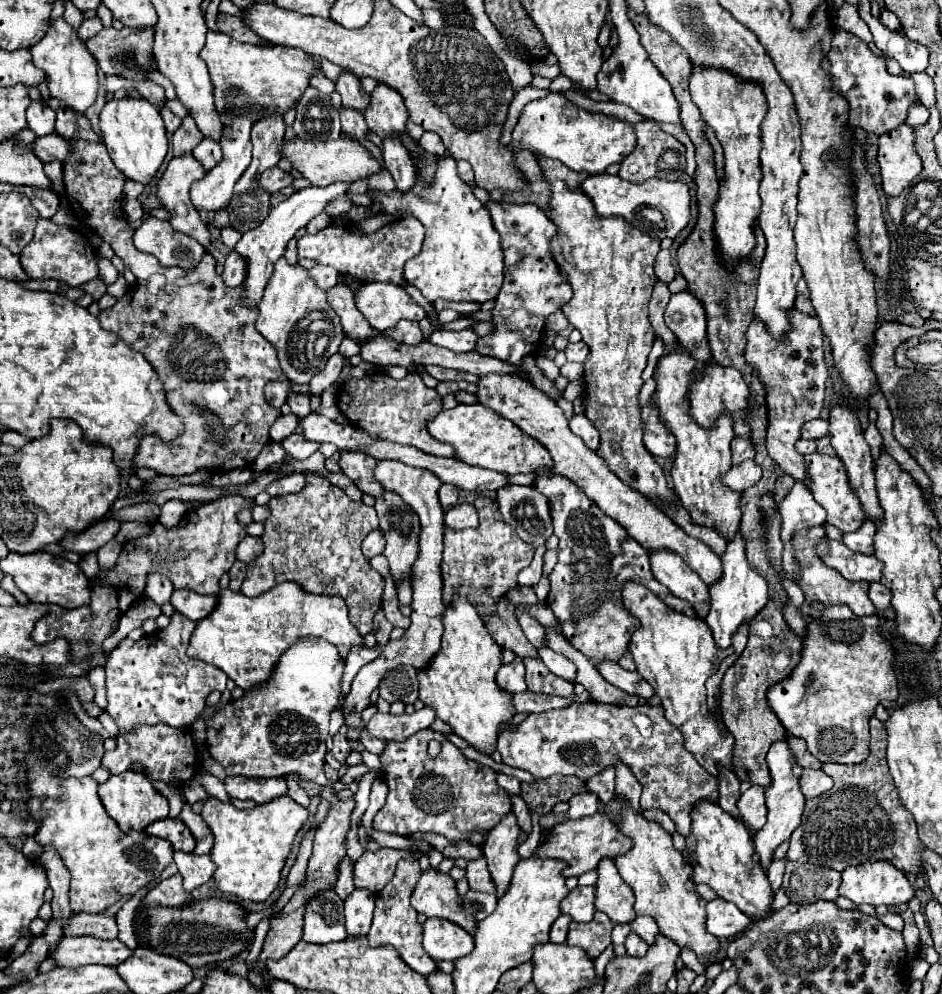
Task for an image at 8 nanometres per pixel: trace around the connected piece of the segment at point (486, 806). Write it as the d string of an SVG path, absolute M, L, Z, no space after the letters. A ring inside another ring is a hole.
M422 729L404 741L386 741L380 763L388 797L374 817L374 829L404 837L412 833L436 833L460 841L468 839L474 831L490 831L498 819L512 809L508 793L496 783L496 773L490 767L486 767L484 773L484 767L468 759L444 733ZM432 739L442 743L442 751L436 759L430 759L426 753L428 741Z

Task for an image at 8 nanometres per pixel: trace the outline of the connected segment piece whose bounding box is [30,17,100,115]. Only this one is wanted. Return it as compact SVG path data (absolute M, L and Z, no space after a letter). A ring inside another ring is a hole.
M62 17L48 29L46 37L36 43L32 49L32 59L38 69L46 73L50 95L64 101L68 109L76 113L86 113L86 109L96 101L100 79L98 79L98 63L96 59L86 51L82 39L78 39L76 29L72 29Z

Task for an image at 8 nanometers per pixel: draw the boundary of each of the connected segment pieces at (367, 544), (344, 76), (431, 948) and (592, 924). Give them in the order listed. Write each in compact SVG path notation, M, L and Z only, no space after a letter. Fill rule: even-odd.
M374 529L374 531L370 531L370 533L366 535L366 539L362 541L362 553L364 553L368 559L374 557L374 555L380 555L384 543L386 543L386 539L384 539L382 531Z
M342 69L340 77L336 81L336 91L342 95L342 105L346 105L346 107L364 111L366 103L370 103L370 95L362 89L360 79L348 69Z
M430 917L424 923L422 945L434 961L454 961L468 955L474 947L474 941L472 935L460 925L448 919Z
M596 911L594 919L588 923L576 923L576 921L570 923L566 943L584 949L590 959L596 959L612 943L610 941L612 929L614 921L610 921L610 917L606 917L604 913Z

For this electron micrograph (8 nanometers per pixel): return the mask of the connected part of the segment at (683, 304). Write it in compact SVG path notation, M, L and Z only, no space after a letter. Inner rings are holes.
M690 291L672 293L664 313L666 325L684 345L684 349L698 361L710 361L710 347L706 337L706 313L702 303Z

